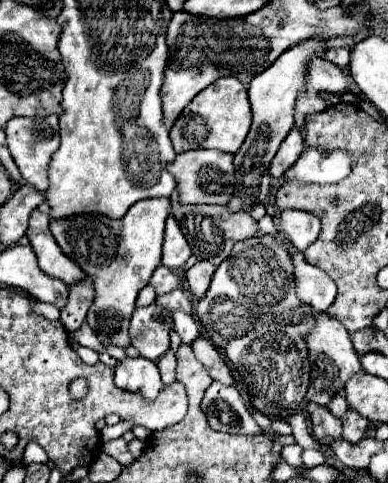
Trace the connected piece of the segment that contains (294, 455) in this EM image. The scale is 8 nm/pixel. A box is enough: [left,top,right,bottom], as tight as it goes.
[280,445,304,467]

